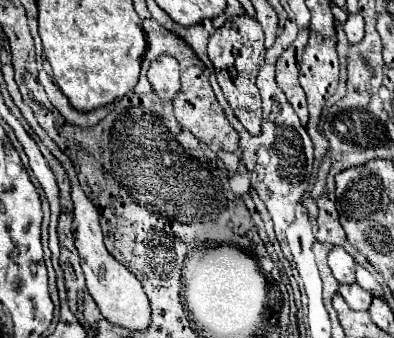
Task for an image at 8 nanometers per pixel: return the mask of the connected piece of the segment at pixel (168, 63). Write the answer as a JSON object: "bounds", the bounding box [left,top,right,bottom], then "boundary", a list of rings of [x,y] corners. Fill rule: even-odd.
{"bounds":[148,56,180,100],"boundary":[[[160,56],[150,64],[148,80],[162,100],[172,100],[180,92],[180,68],[172,56]]]}

